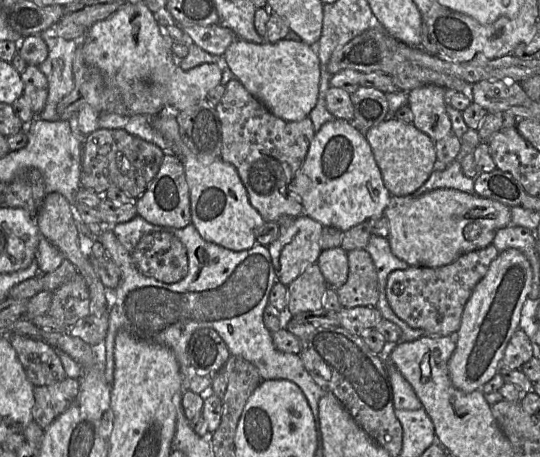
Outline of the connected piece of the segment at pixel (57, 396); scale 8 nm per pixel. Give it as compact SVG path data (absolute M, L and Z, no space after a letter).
M68 377L52 385L34 387L33 420L46 430L72 404L78 392L79 380Z

